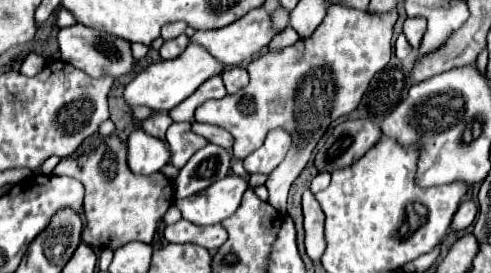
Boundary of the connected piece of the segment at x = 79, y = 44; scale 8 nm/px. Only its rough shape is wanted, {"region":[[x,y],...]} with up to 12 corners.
{"region":[[85,25],[57,35],[61,59],[119,79],[133,69],[129,43]]}

